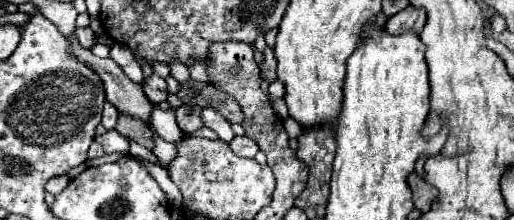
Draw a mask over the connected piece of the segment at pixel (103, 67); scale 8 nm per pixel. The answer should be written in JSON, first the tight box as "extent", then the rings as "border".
{"extent":[68,38,154,122],"border":[[[70,38],[68,42],[70,42],[70,48],[76,54],[76,58],[82,58],[102,78],[102,82],[106,86],[106,98],[110,104],[114,104],[118,108],[118,112],[138,118],[142,122],[150,122],[154,104],[142,94],[140,84],[132,82],[114,60],[96,58],[90,50],[82,48],[76,38]]]}

